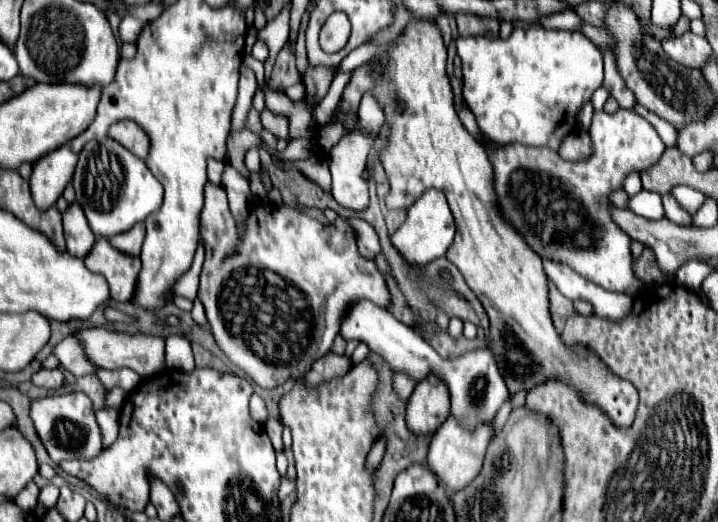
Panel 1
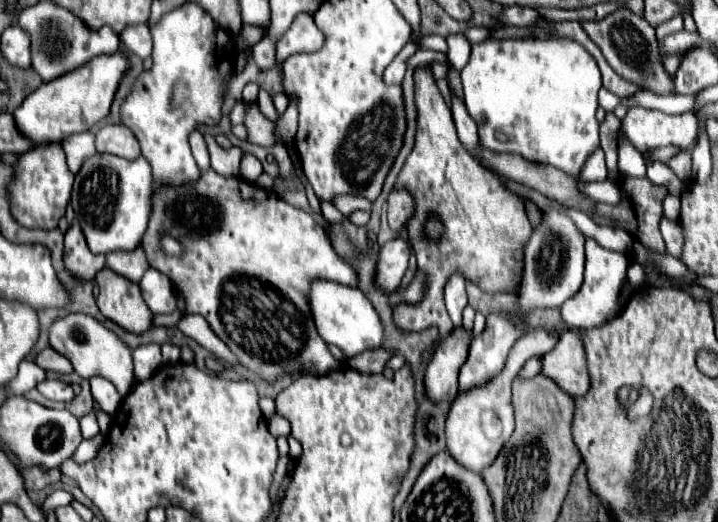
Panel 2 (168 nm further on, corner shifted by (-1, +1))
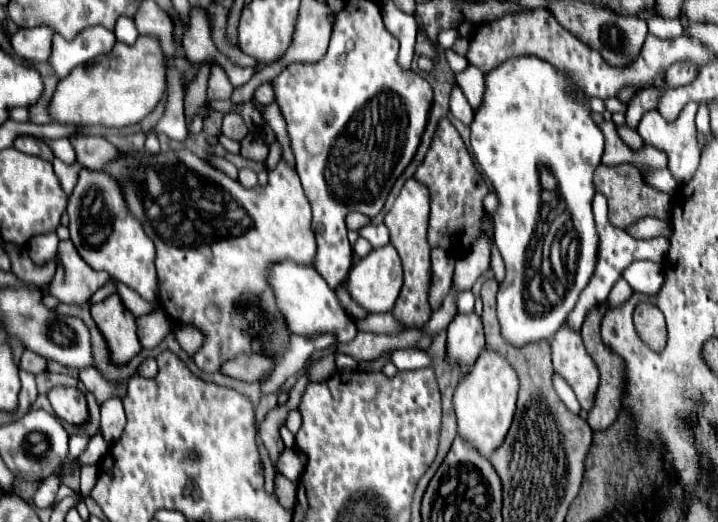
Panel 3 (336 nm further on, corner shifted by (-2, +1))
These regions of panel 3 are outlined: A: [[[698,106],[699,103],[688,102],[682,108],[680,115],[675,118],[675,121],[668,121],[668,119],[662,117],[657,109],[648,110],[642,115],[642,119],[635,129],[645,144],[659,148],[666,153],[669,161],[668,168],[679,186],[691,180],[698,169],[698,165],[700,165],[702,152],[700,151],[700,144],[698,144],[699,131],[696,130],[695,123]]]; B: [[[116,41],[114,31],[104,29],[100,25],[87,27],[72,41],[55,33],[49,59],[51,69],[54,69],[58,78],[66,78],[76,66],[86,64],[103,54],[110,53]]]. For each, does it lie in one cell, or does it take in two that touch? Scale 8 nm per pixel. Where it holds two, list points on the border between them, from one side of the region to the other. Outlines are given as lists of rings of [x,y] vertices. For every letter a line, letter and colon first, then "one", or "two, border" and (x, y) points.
A: one
B: one

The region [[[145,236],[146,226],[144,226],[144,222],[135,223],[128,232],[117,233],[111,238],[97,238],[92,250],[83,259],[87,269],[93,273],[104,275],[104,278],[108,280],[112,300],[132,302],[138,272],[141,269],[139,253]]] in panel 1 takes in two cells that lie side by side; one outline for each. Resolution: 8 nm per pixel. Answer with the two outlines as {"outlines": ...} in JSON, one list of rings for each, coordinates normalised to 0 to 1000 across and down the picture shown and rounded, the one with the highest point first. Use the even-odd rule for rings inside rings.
{"outlines":[[[[194,425],[188,427],[178,444],[163,446],[152,460],[153,467],[164,481],[194,490],[202,452],[203,433],[201,433],[201,425]]],[[[142,454],[135,456],[116,500],[121,515],[150,536],[156,575],[184,579],[196,492],[164,481],[153,467],[152,456]]]]}

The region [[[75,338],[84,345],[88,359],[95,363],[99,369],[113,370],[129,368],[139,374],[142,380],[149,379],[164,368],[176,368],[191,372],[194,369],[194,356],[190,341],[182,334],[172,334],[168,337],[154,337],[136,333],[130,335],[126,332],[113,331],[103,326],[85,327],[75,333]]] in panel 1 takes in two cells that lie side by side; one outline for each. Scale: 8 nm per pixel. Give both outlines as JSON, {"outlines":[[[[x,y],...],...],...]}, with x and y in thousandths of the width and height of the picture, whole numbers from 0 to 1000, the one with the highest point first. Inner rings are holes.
{"outlines":[[[[143,625],[118,626],[104,638],[104,648],[117,661],[123,688],[132,695],[138,707],[157,709],[164,705],[180,705],[194,716],[198,728],[208,726],[226,711],[231,701],[231,649],[189,638],[181,642],[175,636],[157,634]]],[[[240,640],[231,649],[231,701],[233,705],[252,707],[252,711],[266,713],[270,707],[270,682],[265,653],[253,640]]]]}

